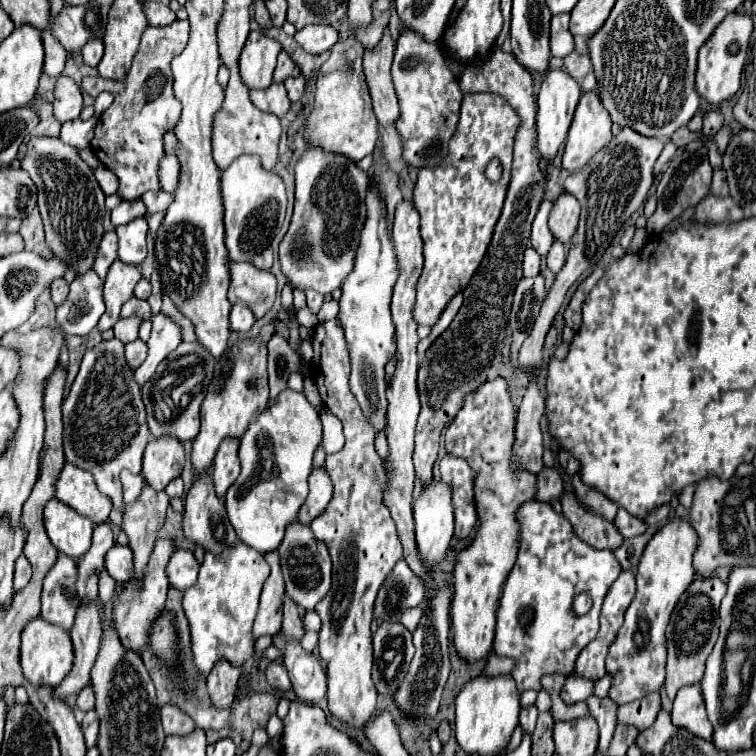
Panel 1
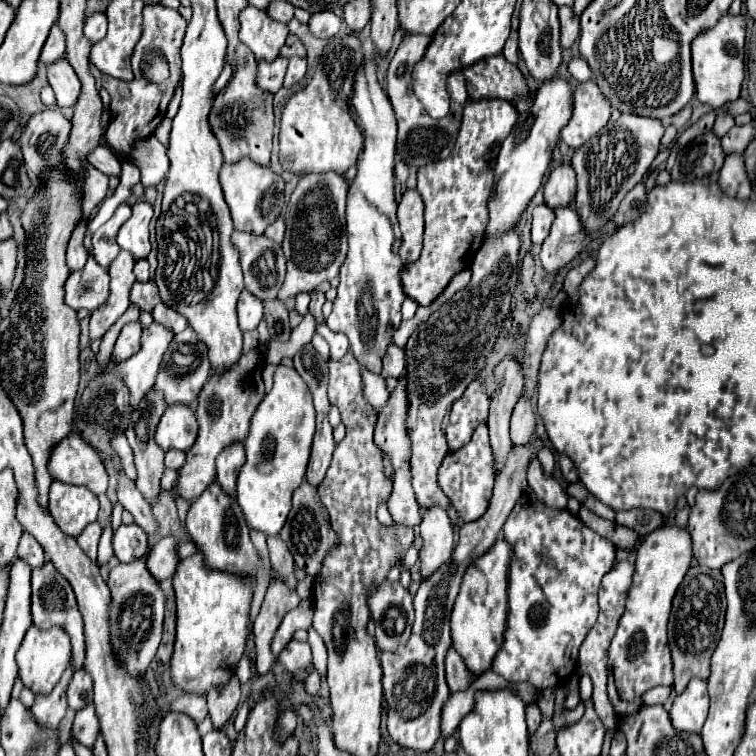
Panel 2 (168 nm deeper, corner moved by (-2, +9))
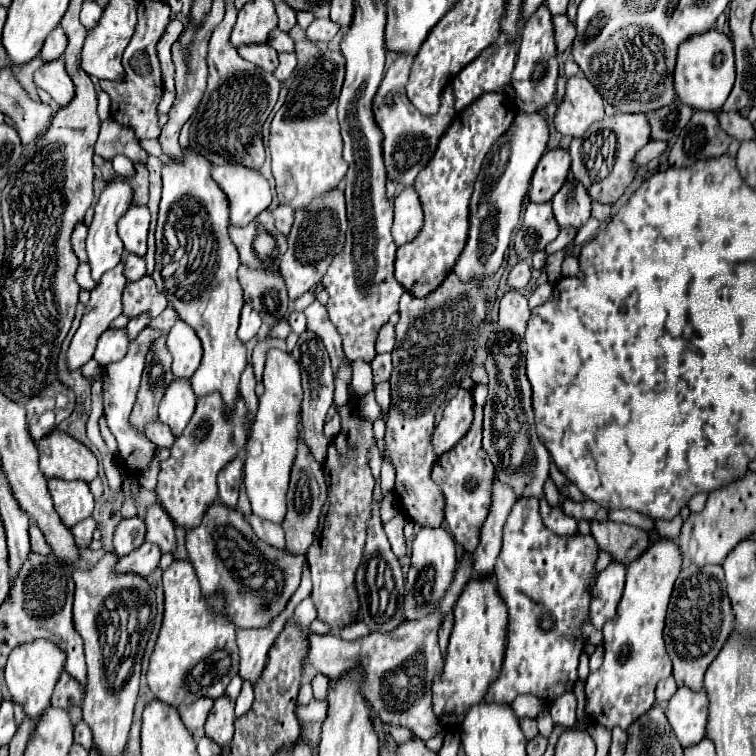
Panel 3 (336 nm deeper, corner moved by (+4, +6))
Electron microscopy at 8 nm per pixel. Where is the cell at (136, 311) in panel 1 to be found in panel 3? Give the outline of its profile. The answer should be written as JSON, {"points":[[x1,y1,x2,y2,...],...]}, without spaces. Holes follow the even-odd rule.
{"points":[[144,274,140,280,126,284,122,306,128,318,136,318,140,314,150,314,156,318,168,306,168,298,156,288,154,278,150,274]]}

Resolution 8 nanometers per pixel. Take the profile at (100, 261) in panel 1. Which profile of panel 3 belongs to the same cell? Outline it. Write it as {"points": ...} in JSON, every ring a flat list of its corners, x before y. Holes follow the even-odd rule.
{"points":[[110,180,106,182,96,206,94,206,94,220,88,228,88,264,92,268,92,280,100,282,102,274,112,270,120,260,122,260,122,254,124,254,124,246,122,246,122,240,116,232,116,222,118,218,128,210,128,206,132,204,132,196,134,196,134,188,130,186,128,180]]}

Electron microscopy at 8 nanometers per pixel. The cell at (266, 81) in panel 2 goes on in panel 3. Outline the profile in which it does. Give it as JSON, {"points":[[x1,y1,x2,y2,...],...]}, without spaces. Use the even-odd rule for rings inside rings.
{"points":[[240,44,238,54,266,72,274,72,278,64,278,52,268,44]]}

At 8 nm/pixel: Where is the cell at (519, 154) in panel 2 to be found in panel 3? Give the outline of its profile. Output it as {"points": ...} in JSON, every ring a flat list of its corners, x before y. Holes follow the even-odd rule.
{"points":[[518,112,508,132,502,134,490,148,488,156,484,158,482,170,476,178,470,200,468,242,452,268,452,272,460,276,460,280,486,280,502,266,512,230,520,220,522,200,528,192,532,172,540,156,544,154,546,144,548,144,548,124,544,120,544,114]]}

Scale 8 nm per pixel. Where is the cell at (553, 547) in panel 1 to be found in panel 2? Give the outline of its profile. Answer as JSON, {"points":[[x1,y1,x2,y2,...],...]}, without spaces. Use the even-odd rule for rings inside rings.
{"points":[[524,491,514,505,506,525,502,529,506,541,510,541,514,549,514,557,510,561,508,571,508,621,504,643,498,655,492,661,492,671,504,677,510,683,528,681,536,689,546,687,562,687,560,683,566,681,568,675,576,671,576,657,578,647,586,639,588,631,594,627,598,617,598,587,602,577,614,567,616,563,616,547,594,533,592,529,584,527,578,517,568,513,554,513,554,509,546,509,534,493]]}

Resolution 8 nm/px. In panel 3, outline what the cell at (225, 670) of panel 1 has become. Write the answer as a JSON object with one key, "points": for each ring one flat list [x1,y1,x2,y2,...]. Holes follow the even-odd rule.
{"points":[[220,696,206,720,206,736,220,748,230,746,234,736,234,702,228,696]]}

